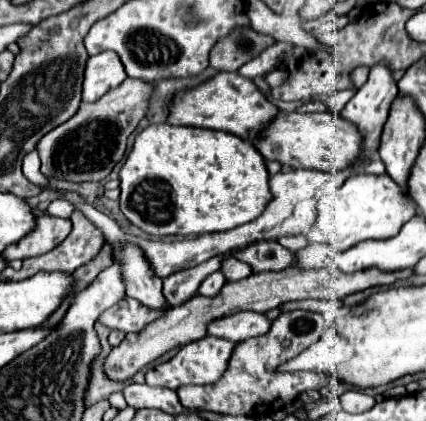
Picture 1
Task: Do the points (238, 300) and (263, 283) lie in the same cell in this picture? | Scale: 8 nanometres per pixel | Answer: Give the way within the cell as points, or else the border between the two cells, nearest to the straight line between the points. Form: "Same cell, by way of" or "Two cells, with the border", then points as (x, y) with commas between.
Same cell, by way of (252, 289)

